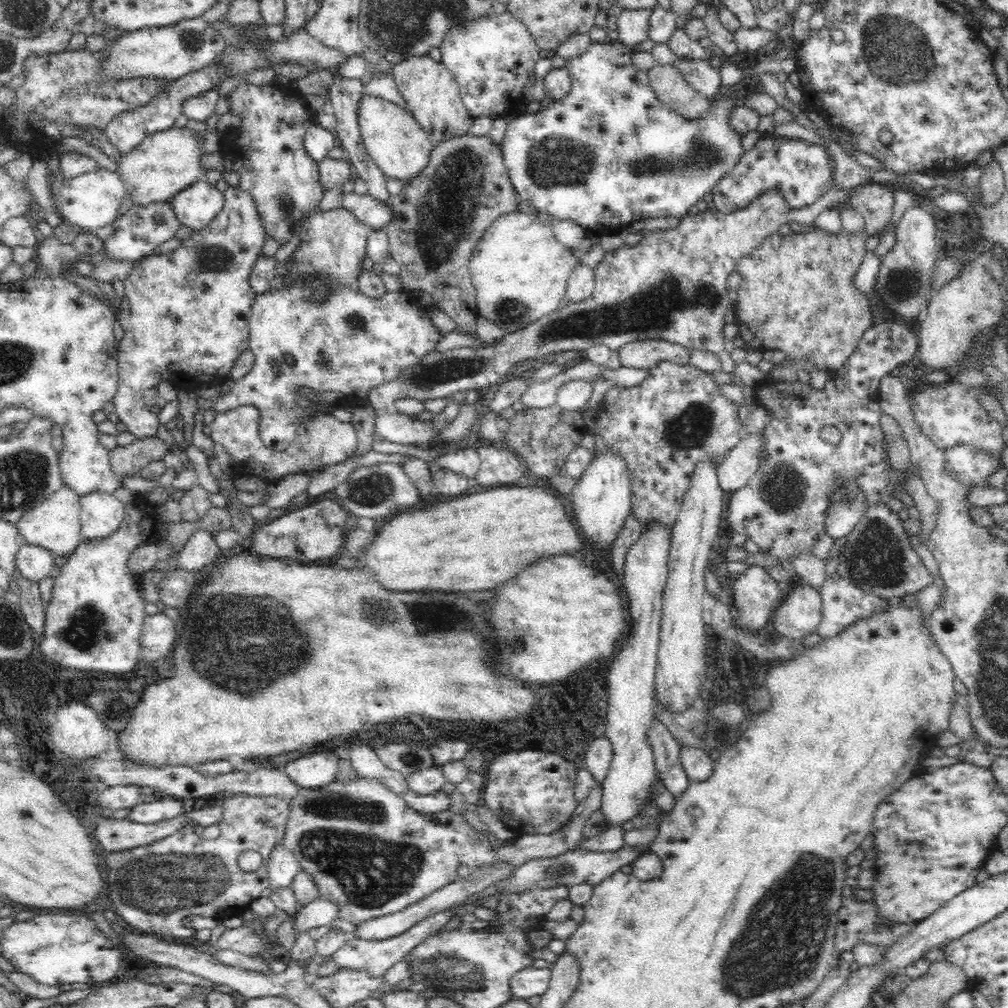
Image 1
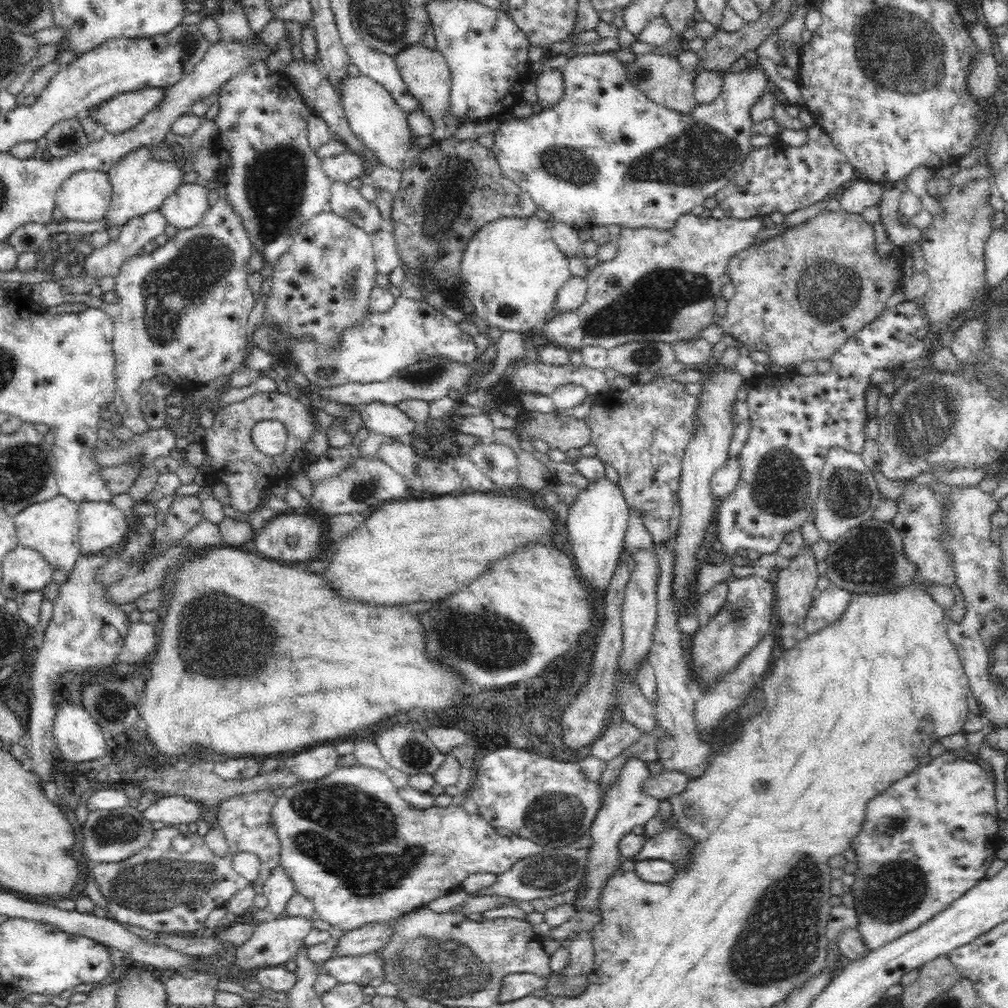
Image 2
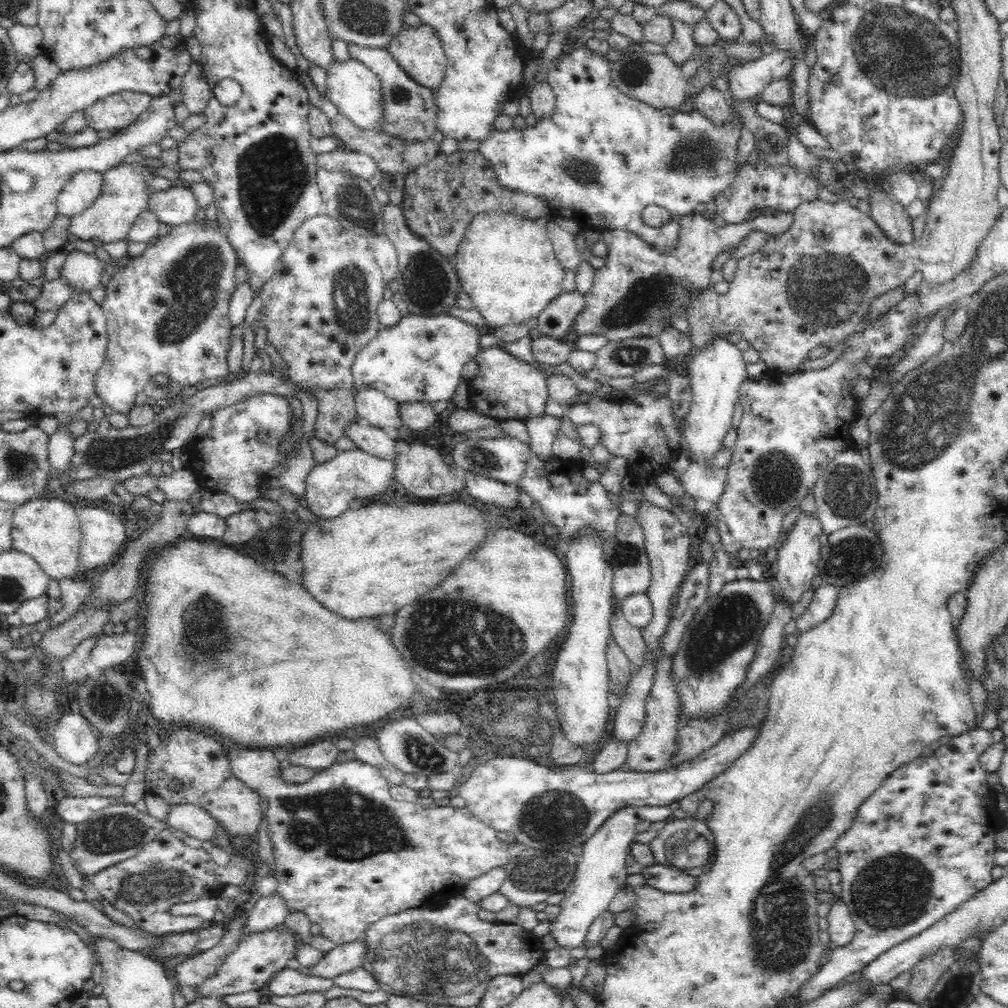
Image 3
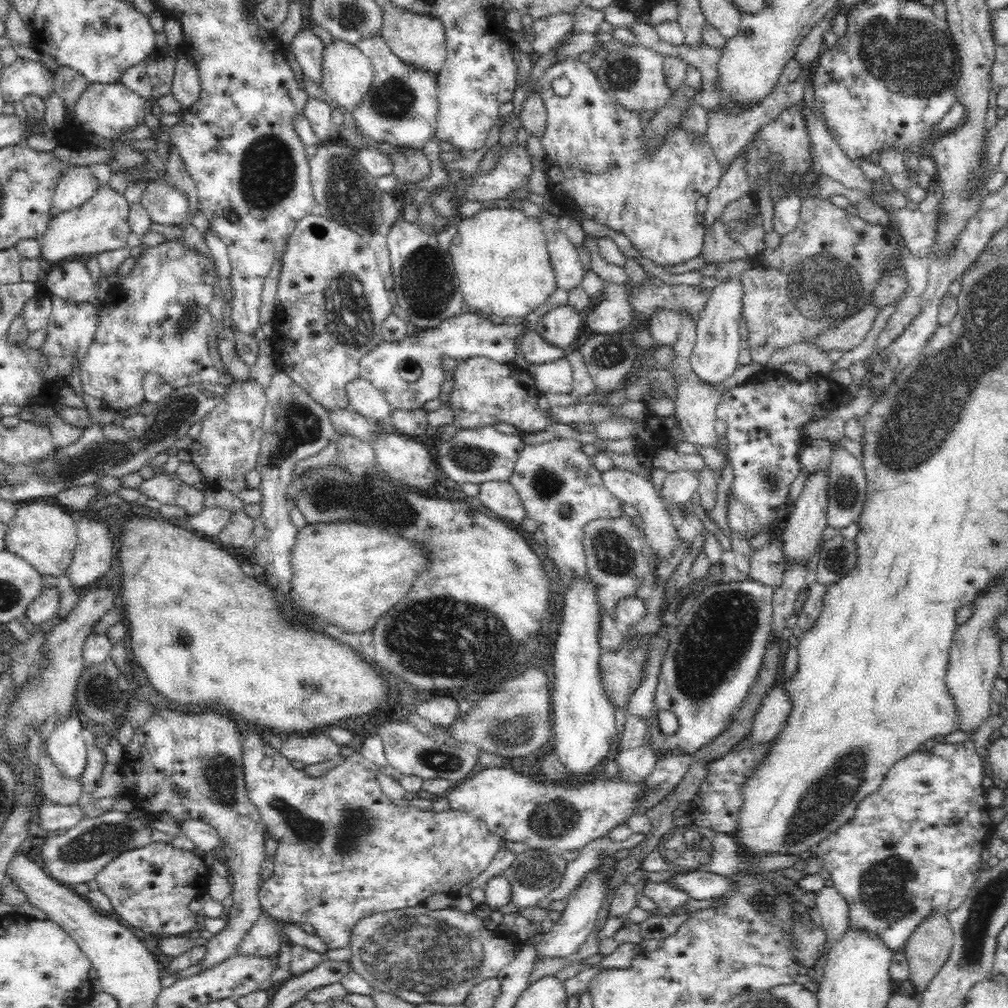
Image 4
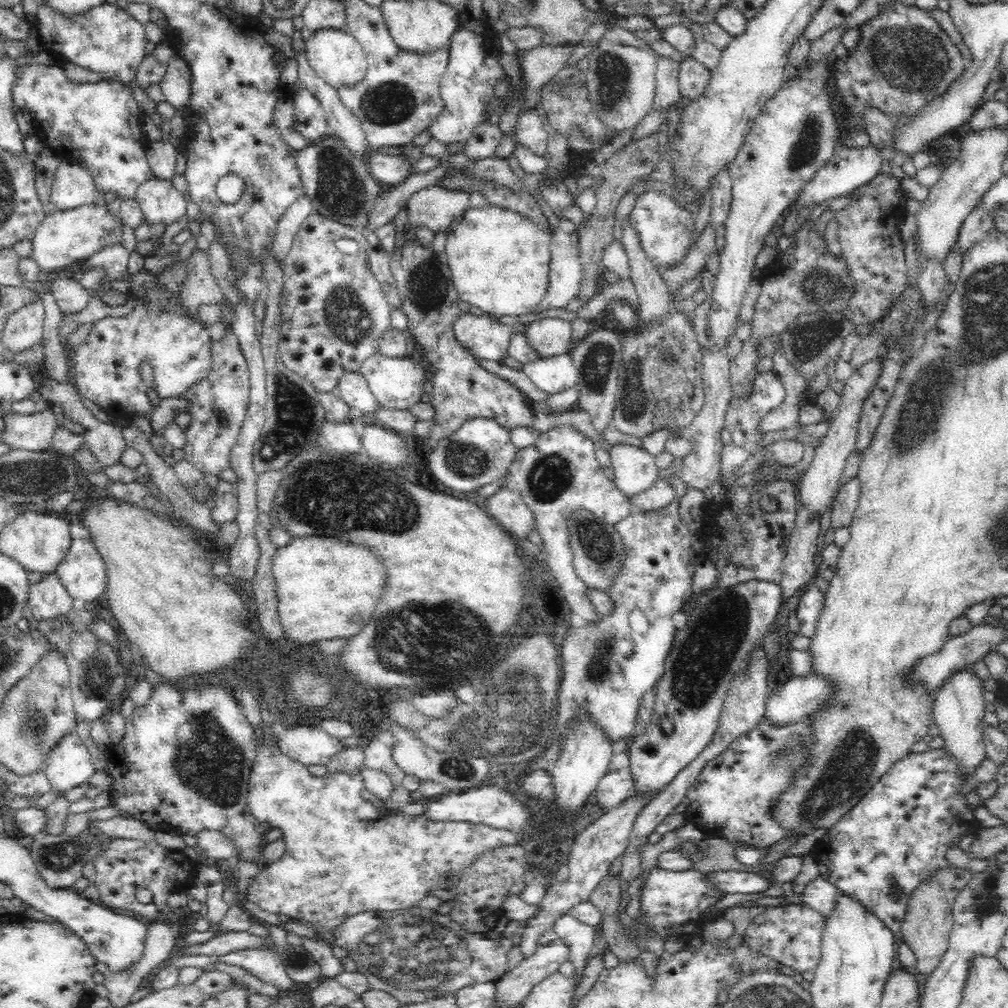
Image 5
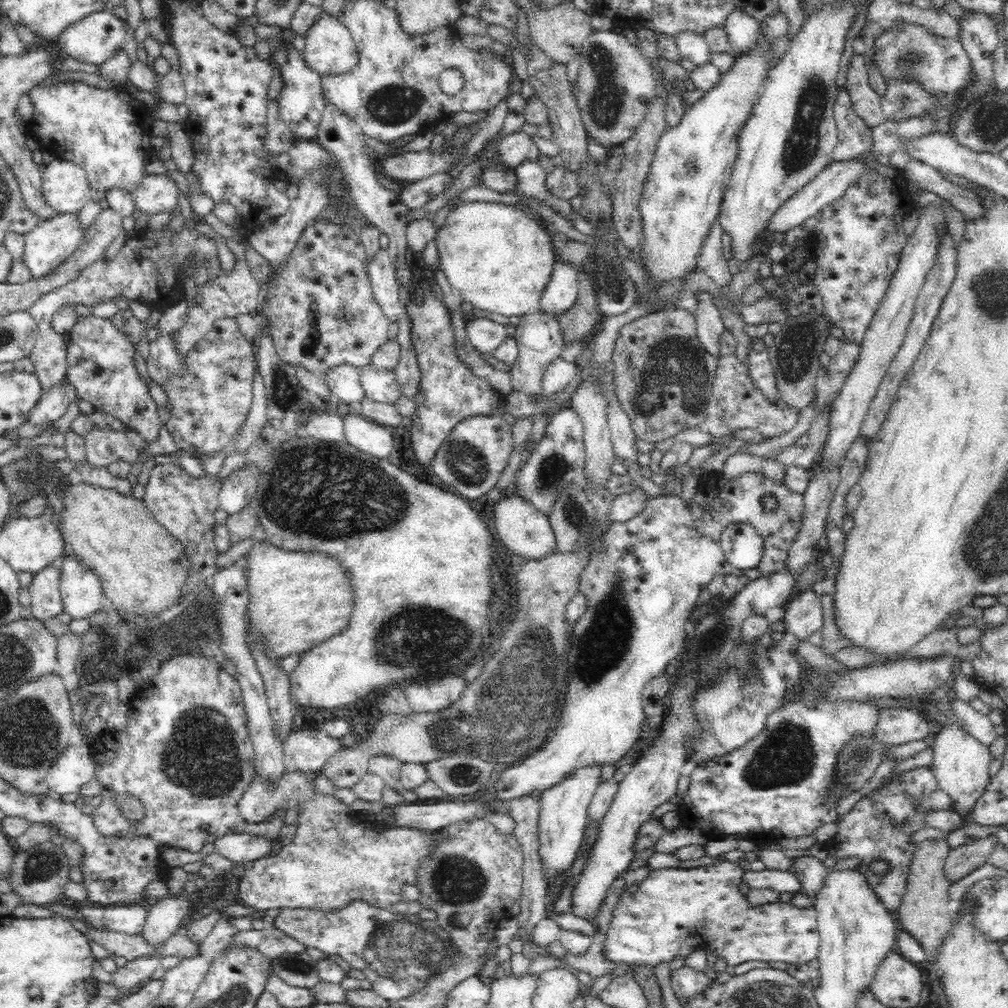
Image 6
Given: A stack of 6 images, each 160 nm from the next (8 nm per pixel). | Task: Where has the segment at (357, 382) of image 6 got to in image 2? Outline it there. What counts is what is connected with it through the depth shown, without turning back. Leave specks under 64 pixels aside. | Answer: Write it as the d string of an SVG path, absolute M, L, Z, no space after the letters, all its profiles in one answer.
M371 402L361 409L363 424L372 432L389 437L405 438L413 435L416 424L396 405Z

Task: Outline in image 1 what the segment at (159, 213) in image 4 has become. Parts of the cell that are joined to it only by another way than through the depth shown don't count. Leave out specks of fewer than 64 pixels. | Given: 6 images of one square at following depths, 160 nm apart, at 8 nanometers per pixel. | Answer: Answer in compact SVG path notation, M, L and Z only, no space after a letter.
M206 178L193 182L171 199L176 219L192 231L204 230L223 210L223 192Z

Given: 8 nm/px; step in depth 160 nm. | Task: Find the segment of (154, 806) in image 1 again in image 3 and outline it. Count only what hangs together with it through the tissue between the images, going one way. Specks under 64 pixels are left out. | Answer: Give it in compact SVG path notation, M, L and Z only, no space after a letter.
M170 804L164 822L204 842L214 836L217 820L205 808L196 804Z

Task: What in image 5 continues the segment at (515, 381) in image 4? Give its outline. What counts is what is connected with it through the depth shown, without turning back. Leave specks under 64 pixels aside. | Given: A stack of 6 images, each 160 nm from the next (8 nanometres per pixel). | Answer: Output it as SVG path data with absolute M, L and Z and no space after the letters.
M408 232L403 246L390 253L390 268L395 279L401 309L408 319L409 337L418 343L419 351L426 351L426 361L436 367L431 405L436 416L429 436L446 438L468 420L487 418L511 431L533 427L532 401L516 385L496 373L484 369L478 358L464 349L452 332L452 322L462 312L458 307L459 295L452 281L452 271L446 264L441 267L433 246L424 247Z

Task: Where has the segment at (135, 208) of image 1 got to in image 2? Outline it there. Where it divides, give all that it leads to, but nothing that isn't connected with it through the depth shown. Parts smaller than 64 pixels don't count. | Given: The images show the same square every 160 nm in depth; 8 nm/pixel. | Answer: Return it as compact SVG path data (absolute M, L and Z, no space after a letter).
M152 210L143 216L132 218L124 226L120 227L120 235L114 241L109 241L108 245L93 250L92 254L86 258L86 265L81 267L88 275L102 279L105 276L116 278L120 274L120 268L124 262L128 262L130 258L136 258L144 254L144 248L148 243L154 241L161 234L165 234L165 227L168 225L166 218L160 210Z

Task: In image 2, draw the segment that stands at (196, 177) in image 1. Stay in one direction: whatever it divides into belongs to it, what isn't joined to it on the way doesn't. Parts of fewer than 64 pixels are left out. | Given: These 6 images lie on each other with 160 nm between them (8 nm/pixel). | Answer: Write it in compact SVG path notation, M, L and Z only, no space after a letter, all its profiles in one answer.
M176 142L168 143L167 147L175 150L171 161L154 159L151 147L140 146L136 150L131 150L128 154L124 154L110 170L107 170L113 190L110 210L104 218L108 227L122 227L132 218L143 216L152 210L159 210L164 199L174 194L184 183L182 177L186 172L182 170L184 159L180 146Z

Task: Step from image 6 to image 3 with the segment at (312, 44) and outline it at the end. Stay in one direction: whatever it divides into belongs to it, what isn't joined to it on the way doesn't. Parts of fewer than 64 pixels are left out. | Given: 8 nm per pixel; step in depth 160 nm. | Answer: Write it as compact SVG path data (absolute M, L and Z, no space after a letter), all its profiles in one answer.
M354 59L334 61L327 72L327 96L337 109L364 131L383 132L383 94L381 80L366 65Z

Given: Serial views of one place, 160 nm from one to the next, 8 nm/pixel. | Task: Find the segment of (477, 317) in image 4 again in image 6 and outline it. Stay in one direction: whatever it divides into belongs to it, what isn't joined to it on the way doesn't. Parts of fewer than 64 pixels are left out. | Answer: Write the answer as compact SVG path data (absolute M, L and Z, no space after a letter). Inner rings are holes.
M486 317L468 319L464 324L470 346L472 345L481 357L493 355L496 348L508 338L506 326ZM374 365L358 368L365 396L379 403L394 404L403 394L395 377L395 369L378 369Z

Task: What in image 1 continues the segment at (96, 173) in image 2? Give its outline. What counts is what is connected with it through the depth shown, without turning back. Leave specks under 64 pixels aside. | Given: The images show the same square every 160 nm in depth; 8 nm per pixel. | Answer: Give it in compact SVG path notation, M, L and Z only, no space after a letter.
M100 167L76 178L60 179L60 183L61 219L67 225L78 226L83 232L96 232L101 227L113 226L120 216L126 187L118 173Z

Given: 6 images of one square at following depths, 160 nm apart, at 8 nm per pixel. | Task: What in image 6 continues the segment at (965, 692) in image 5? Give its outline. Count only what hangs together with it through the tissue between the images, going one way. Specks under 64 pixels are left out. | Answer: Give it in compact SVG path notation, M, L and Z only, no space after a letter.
M958 721L942 726L935 739L933 762L930 766L938 779L938 787L953 798L952 810L962 815L966 810L973 810L977 798L984 794L989 783L989 767L992 760L989 747L968 734Z

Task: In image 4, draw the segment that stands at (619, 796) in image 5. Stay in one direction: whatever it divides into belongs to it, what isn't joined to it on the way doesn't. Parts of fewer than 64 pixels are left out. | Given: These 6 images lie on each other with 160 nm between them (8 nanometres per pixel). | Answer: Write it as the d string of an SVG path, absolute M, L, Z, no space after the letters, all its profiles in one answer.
M647 740L640 747L619 751L615 761L618 763L618 779L628 783L643 782L654 771L658 753Z

